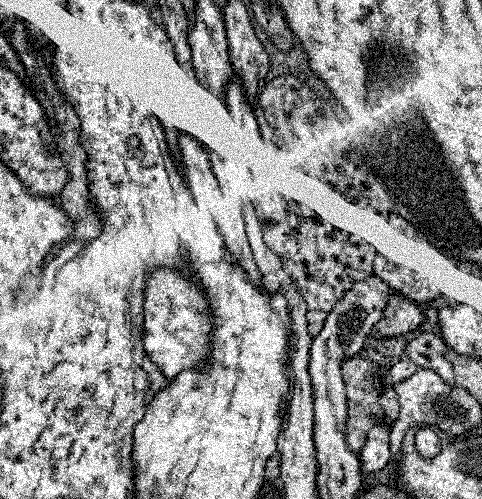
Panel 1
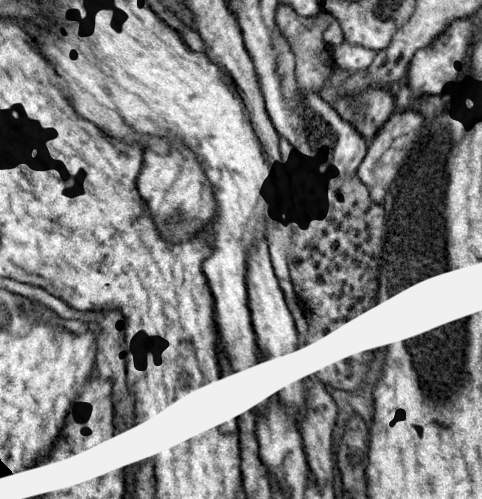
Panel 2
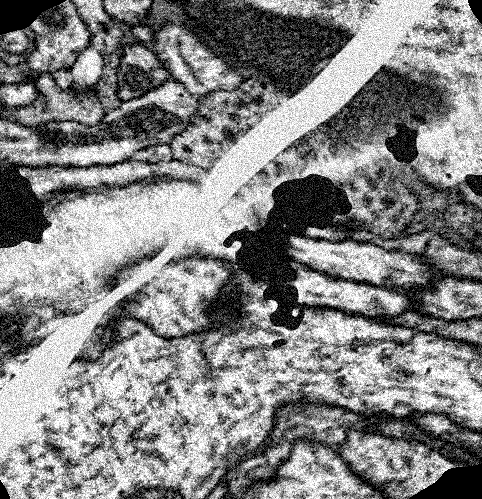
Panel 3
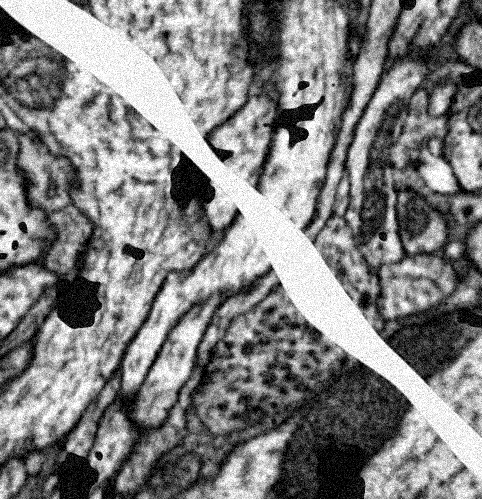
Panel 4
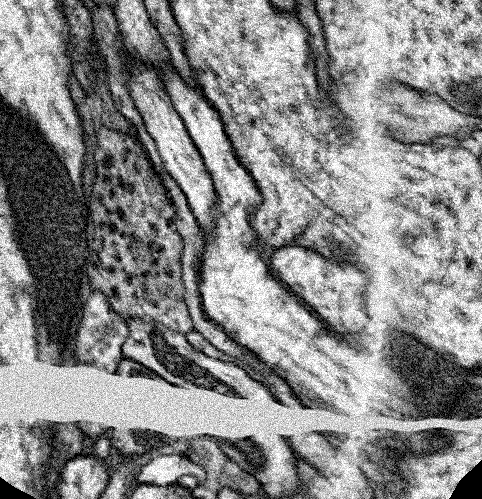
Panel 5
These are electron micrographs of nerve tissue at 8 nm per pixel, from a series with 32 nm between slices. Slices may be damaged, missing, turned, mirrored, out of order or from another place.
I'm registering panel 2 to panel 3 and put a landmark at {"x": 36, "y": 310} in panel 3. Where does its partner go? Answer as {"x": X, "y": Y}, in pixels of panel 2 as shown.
{"x": 92, "y": 57}

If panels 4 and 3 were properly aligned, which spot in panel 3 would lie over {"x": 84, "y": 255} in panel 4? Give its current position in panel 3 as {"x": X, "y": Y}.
{"x": 313, "y": 409}

